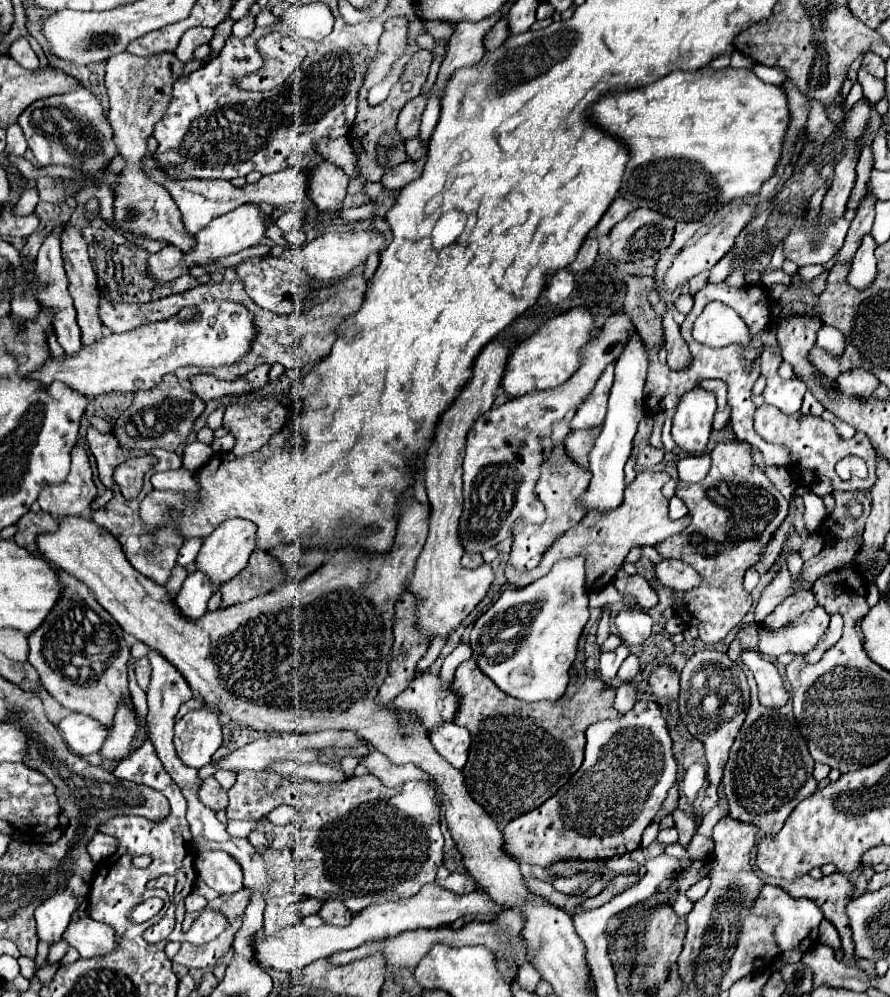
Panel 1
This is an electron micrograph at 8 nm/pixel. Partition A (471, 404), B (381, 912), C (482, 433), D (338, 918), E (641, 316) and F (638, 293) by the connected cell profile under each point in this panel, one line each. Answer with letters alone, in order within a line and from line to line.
A
B
C
D
E F

